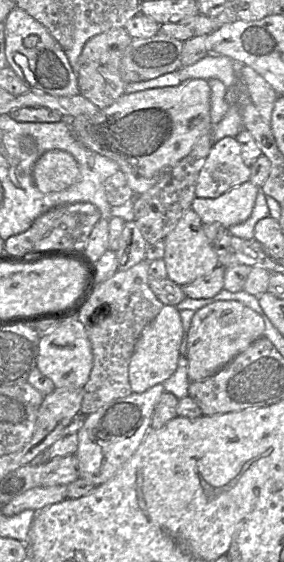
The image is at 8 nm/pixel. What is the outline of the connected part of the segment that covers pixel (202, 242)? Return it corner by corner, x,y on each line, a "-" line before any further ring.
189,209
178,221
174,229
165,237
164,261
167,278
184,286
199,277
207,275
219,265
217,254
209,243
200,217

